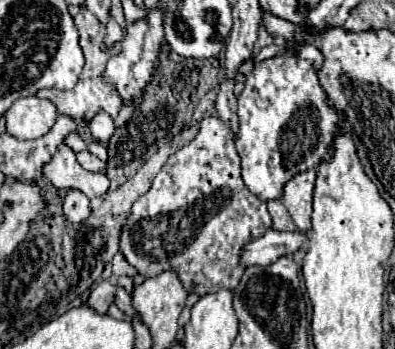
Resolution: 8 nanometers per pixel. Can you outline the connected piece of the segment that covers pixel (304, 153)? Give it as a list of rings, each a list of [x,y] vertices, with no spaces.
[[[272,57],[254,65],[252,73],[246,75],[244,89],[238,95],[238,135],[236,151],[242,163],[242,179],[246,187],[262,201],[280,199],[282,189],[294,175],[318,169],[322,161],[332,159],[334,137],[340,133],[338,113],[330,107],[326,91],[320,87],[312,63],[300,57]]]

